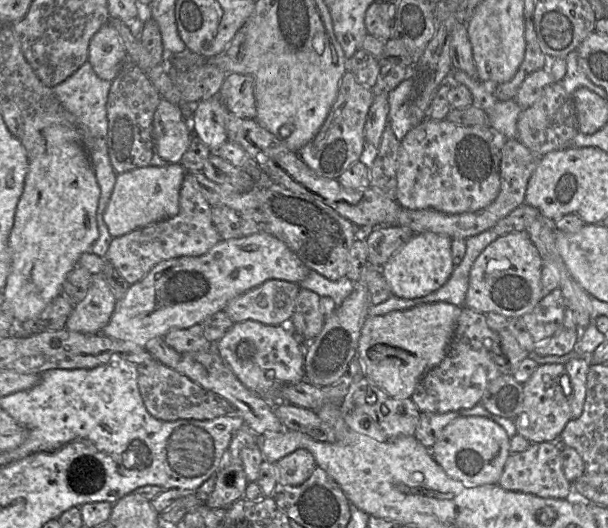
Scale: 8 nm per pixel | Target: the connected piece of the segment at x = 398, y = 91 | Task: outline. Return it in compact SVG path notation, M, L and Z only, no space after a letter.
M404 79L395 89L388 92L388 124L397 140L401 141L412 128L408 107L412 79Z

